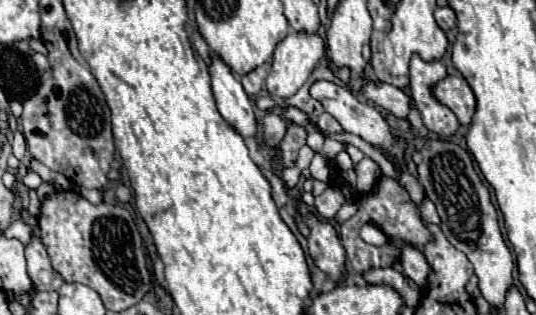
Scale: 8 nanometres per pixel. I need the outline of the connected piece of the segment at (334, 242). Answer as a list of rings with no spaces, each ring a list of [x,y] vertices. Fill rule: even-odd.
[[[315,212],[305,214],[305,224],[309,228],[309,252],[315,260],[317,268],[321,268],[331,280],[341,284],[341,272],[345,268],[345,248],[341,246],[341,240],[329,220],[319,218]]]

